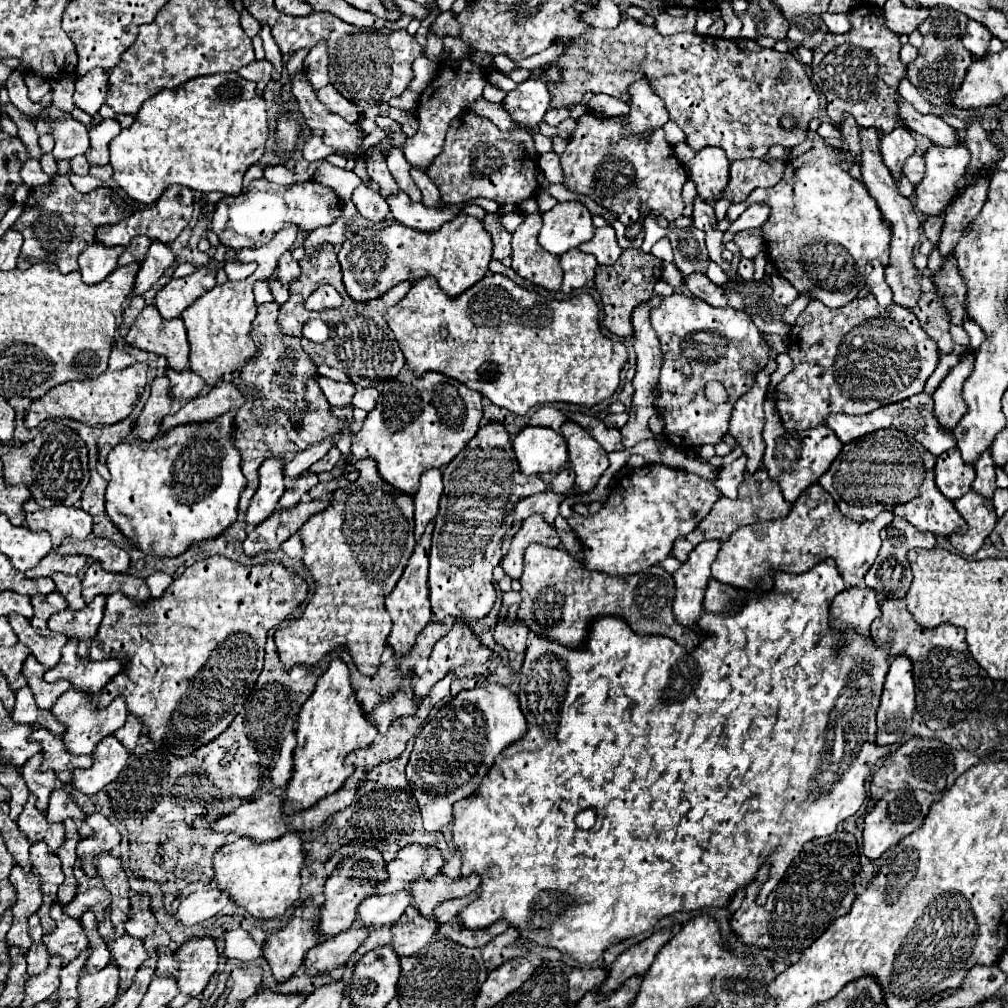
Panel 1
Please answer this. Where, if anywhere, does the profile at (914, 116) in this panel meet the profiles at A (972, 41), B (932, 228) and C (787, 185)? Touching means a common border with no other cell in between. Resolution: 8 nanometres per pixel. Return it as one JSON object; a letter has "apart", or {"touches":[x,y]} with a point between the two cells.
{"A":"apart","B":"apart","C":"apart"}

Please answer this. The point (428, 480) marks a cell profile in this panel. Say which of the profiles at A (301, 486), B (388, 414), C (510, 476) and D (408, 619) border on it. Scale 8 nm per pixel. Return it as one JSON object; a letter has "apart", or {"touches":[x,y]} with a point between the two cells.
{"A":"apart","B":{"touches":[420,477]},"C":{"touches":[442,494]},"D":{"touches":[424,530]}}

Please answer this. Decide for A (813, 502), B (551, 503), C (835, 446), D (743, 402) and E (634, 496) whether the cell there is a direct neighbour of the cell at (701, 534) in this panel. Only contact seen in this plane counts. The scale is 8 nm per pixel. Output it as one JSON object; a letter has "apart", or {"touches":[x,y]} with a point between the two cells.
{"A":{"touches":[756,521]},"B":"apart","C":{"touches":[778,484]},"D":{"touches":[754,471]},"E":{"touches":[696,525]}}

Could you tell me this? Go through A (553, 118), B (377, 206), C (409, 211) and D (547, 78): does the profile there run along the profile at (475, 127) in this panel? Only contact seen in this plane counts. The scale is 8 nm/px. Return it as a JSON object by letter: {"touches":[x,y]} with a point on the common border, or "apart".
{"A":"apart","B":"apart","C":{"touches":[456,204]},"D":{"touches":[523,126]}}

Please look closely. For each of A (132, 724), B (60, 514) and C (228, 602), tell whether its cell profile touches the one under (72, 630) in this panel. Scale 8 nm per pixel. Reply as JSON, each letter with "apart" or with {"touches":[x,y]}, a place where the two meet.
{"A":"apart","B":"apart","C":{"touches":[98,626]}}

